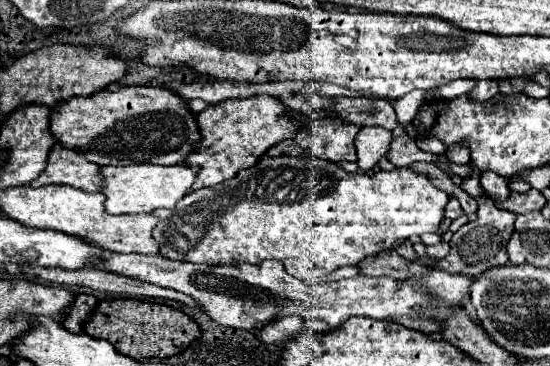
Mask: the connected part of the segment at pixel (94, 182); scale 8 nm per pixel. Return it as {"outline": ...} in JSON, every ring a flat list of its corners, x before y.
{"outline":[[53,146,49,152,47,168,31,182,31,186,47,184,67,184,87,192,99,192,103,188,103,176,101,168,93,162,87,162,77,150]]}

